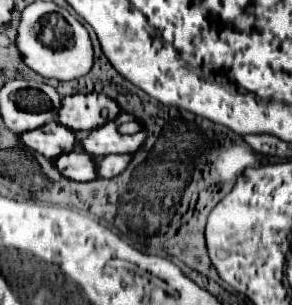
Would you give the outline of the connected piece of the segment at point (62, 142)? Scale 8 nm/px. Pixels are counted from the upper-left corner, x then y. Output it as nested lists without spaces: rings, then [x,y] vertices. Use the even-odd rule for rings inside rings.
[[[47,123],[47,125],[41,125],[39,129],[19,133],[17,141],[23,143],[25,147],[33,149],[35,153],[41,153],[47,159],[55,159],[61,153],[77,149],[75,133],[57,123]]]

